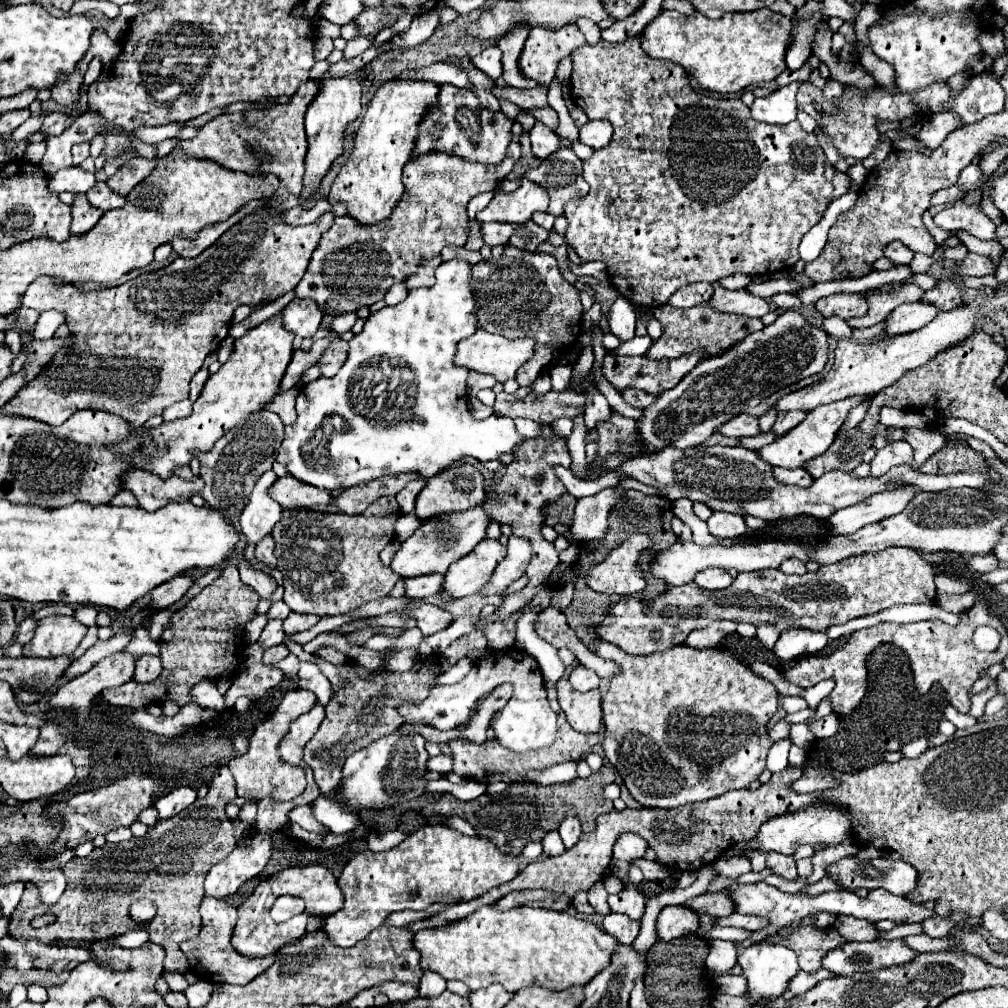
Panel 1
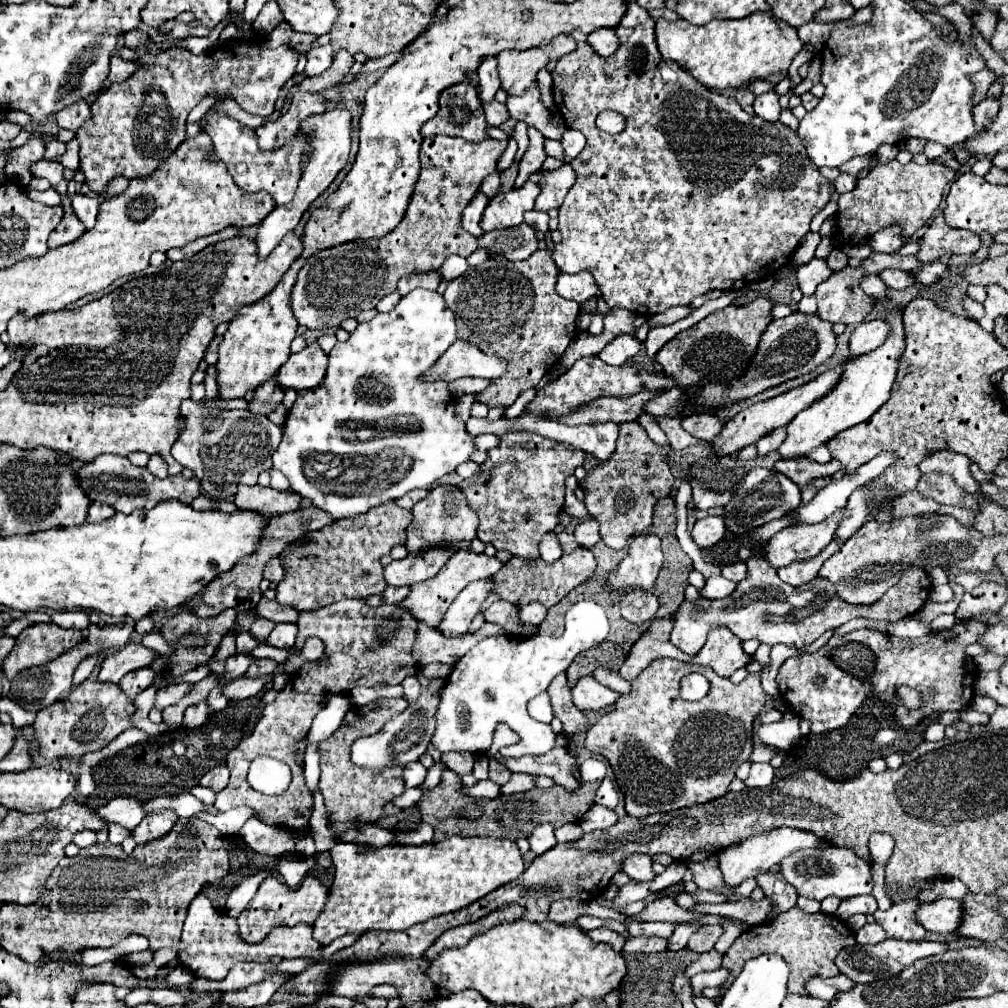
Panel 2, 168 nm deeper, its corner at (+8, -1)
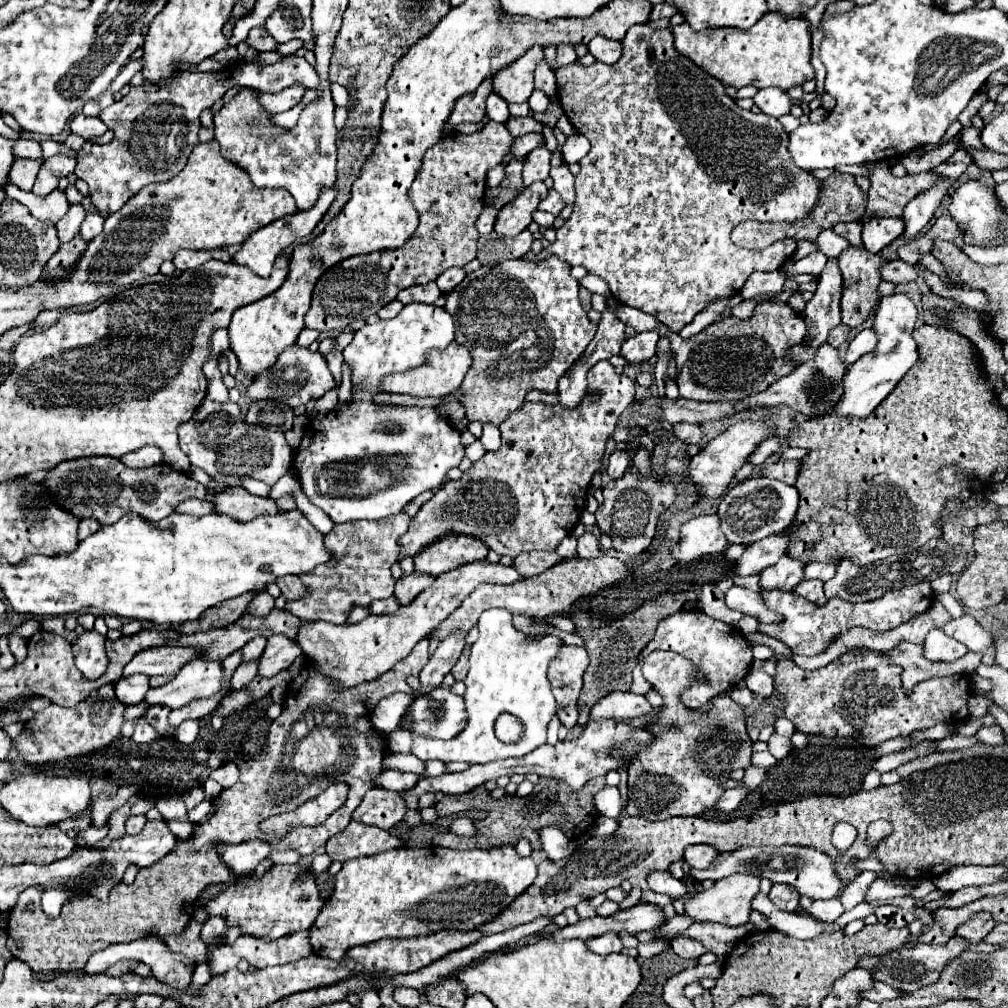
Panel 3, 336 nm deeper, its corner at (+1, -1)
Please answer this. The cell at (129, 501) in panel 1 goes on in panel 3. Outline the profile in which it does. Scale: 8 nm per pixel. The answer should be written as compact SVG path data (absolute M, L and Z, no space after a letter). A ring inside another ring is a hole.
M93 517L83 519L83 521L81 521L81 525L79 525L79 541L81 541L81 539L85 539L85 537L89 537L91 533L95 533L99 527L101 527L101 525L99 525L99 521L95 521Z

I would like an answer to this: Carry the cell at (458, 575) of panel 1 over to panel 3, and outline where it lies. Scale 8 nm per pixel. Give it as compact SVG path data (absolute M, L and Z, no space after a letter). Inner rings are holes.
M473 561L471 565L461 565L459 569L453 569L451 573L443 573L435 579L435 583L419 593L415 601L409 605L399 607L391 615L369 615L367 619L355 623L355 625L331 625L327 621L301 621L303 629L299 629L299 647L303 649L303 655L313 659L323 675L337 679L343 687L359 685L363 681L375 679L381 673L389 671L397 661L405 659L415 643L419 643L423 637L431 635L437 625L441 625L461 603L463 599L481 583L515 583L519 579L519 573L513 567L501 565L501 563L489 563Z

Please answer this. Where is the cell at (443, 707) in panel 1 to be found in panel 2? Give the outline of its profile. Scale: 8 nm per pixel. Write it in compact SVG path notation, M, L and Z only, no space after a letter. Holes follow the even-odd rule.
M578 601L570 607L570 625L560 637L532 635L512 637L494 633L478 641L452 669L450 681L442 689L442 701L436 715L436 730L431 742L441 753L484 753L492 745L492 735L498 723L506 723L520 735L520 743L502 747L504 757L544 755L552 749L556 735L550 725L534 721L526 705L532 697L546 691L550 681L566 671L572 659L598 645L608 637L608 619L602 605L594 601Z

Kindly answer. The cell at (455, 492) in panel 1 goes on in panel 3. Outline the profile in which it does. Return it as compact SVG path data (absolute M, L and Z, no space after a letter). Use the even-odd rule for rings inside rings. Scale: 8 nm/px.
M449 533L447 537L439 537L439 541L433 541L431 545L427 545L427 549L421 549L419 555L413 557L415 571L437 577L459 565L485 559L487 551L489 549L483 547L479 537Z

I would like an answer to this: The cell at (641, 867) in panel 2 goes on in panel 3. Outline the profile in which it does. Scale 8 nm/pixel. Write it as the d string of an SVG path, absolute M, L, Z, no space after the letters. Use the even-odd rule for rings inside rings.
M655 871L655 873L649 873L647 875L647 885L655 891L655 893L663 893L663 895L669 895L669 897L679 897L683 893L687 893L685 885L675 879L669 871Z

